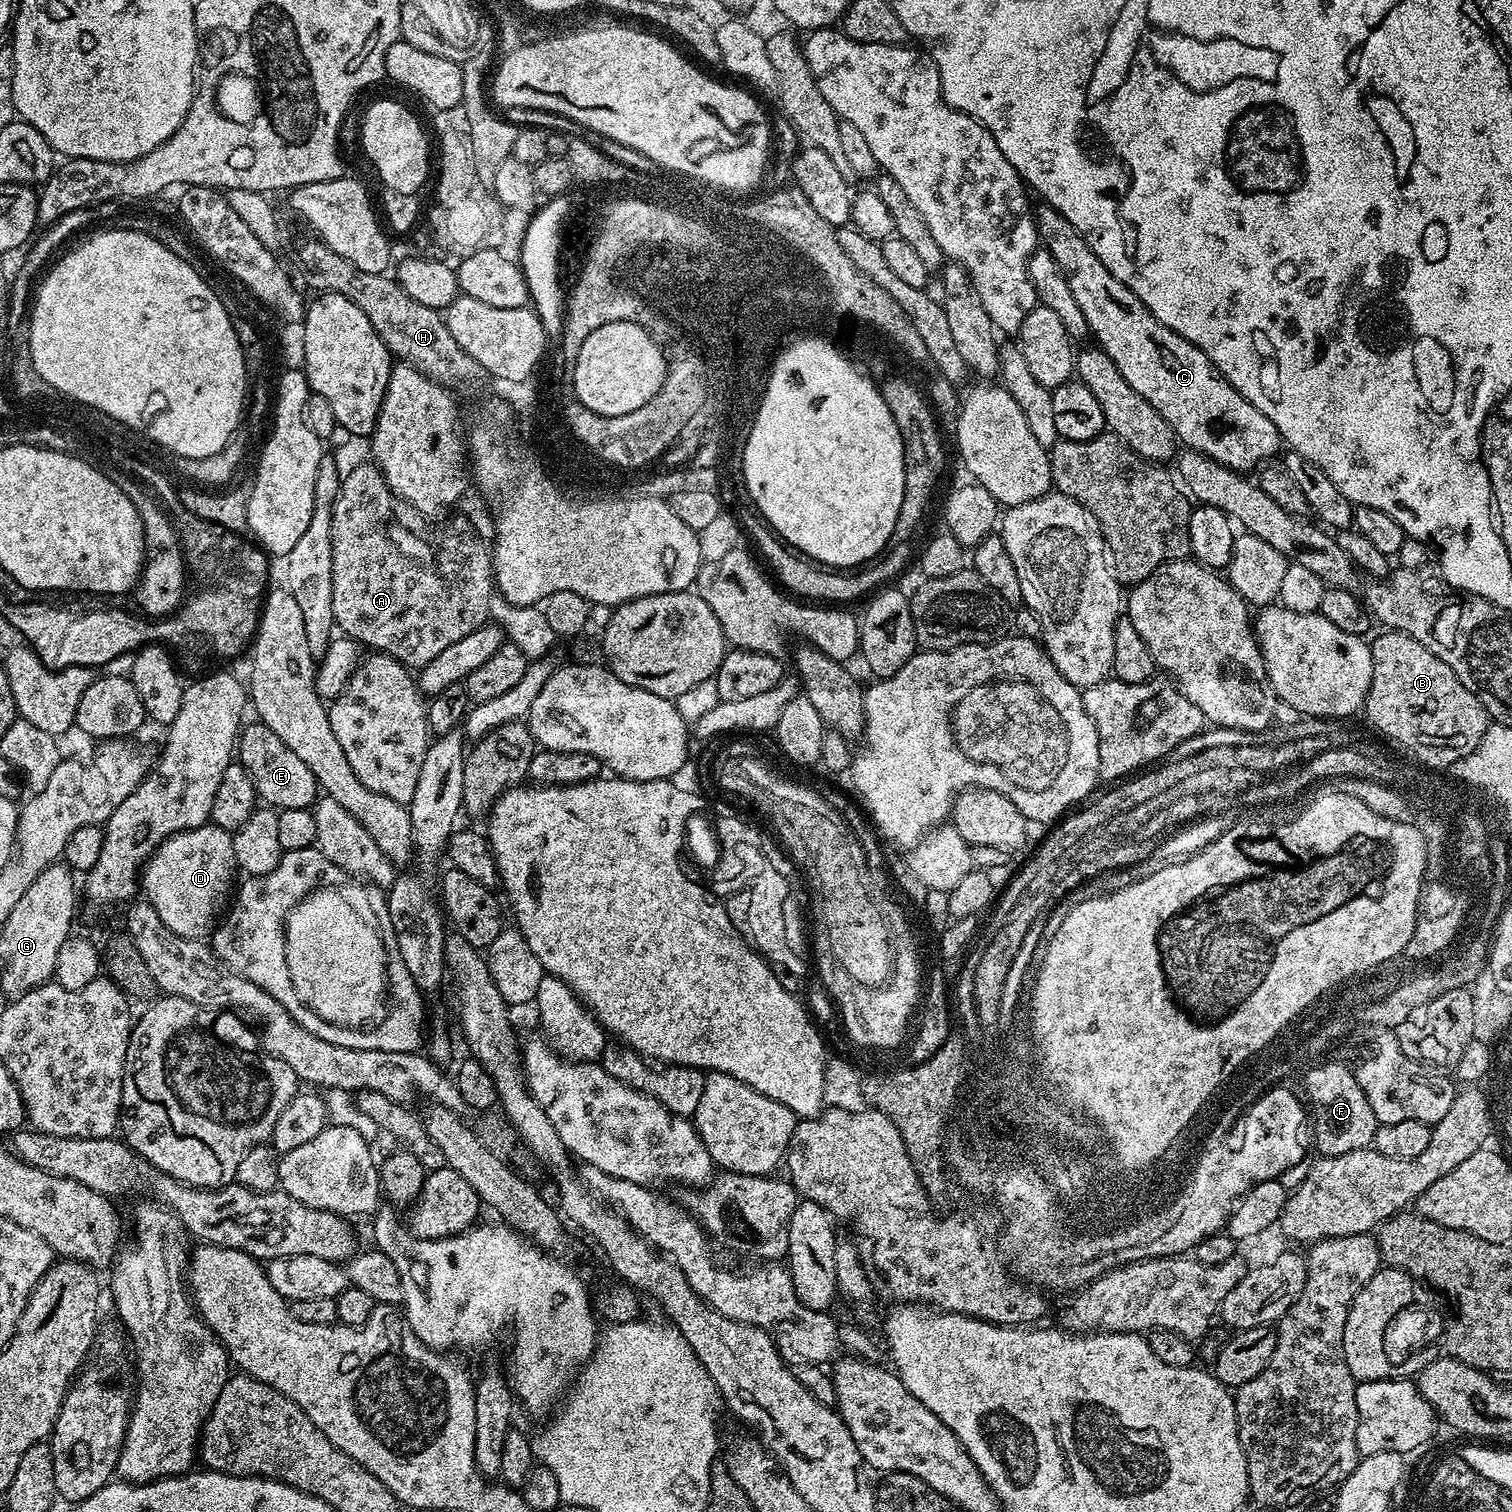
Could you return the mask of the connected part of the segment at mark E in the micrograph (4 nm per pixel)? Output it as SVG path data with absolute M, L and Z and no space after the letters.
M253 722L245 723L238 737L238 763L252 779L257 797L265 805L281 808L312 808L318 799L318 785L310 766L270 730L270 726Z

